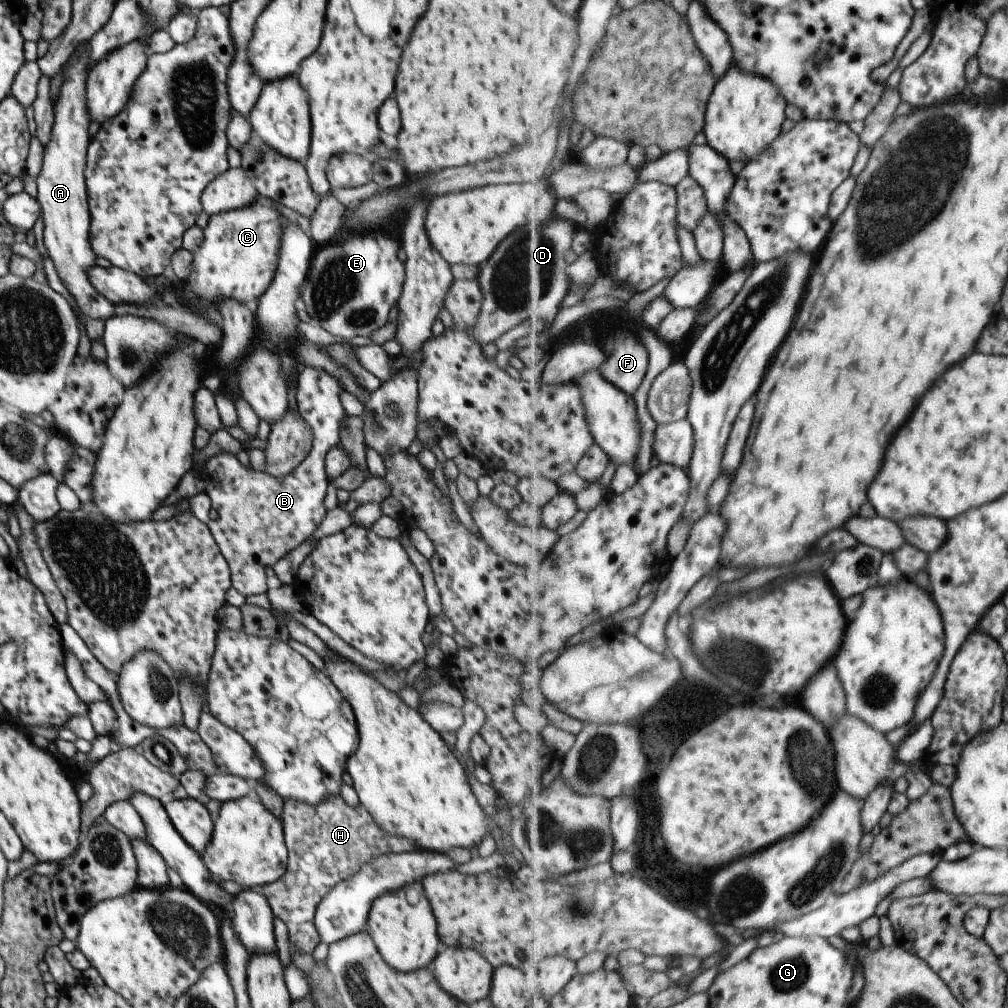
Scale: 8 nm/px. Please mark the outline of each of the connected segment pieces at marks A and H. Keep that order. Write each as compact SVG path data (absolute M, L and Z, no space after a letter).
M88 41L76 46L62 70L62 83L57 98L52 104L52 123L46 147L42 152L42 163L39 174L35 178L36 200L39 203L41 220L43 222L42 240L49 258L53 262L59 280L73 298L76 309L81 311L85 318L95 318L105 322L112 314L114 305L104 296L101 296L88 281L88 268L95 265L95 255L88 241L89 211L87 204L86 186L83 169L86 161L86 146L90 142L89 122L90 116L86 111L85 91L88 65L90 64L90 50Z
M339 794L329 795L314 805L283 799L280 821L288 854L286 869L283 876L261 885L258 890L265 897L272 915L286 925L290 944L297 951L311 955L320 942L313 924L314 912L329 890L378 856L409 852L414 848L411 840L382 831L361 803L347 806Z

